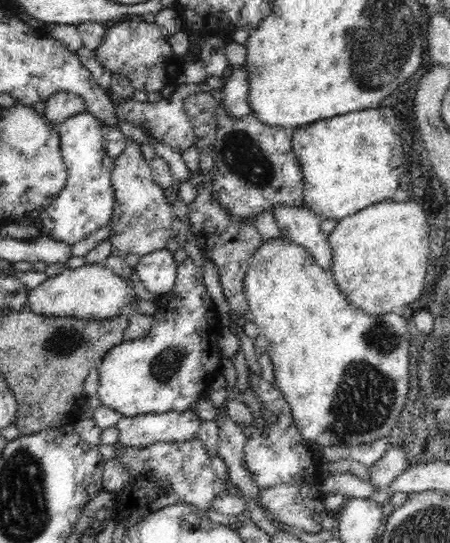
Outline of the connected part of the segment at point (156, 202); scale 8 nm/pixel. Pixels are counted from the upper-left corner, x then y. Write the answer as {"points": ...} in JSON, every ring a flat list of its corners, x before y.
{"points":[[130,141,113,160,111,173,112,187,115,193,113,216,111,217,111,254,118,256,133,268,141,257,164,249,172,237,173,210,164,190,152,177,149,161,142,158,142,145,138,141]]}

